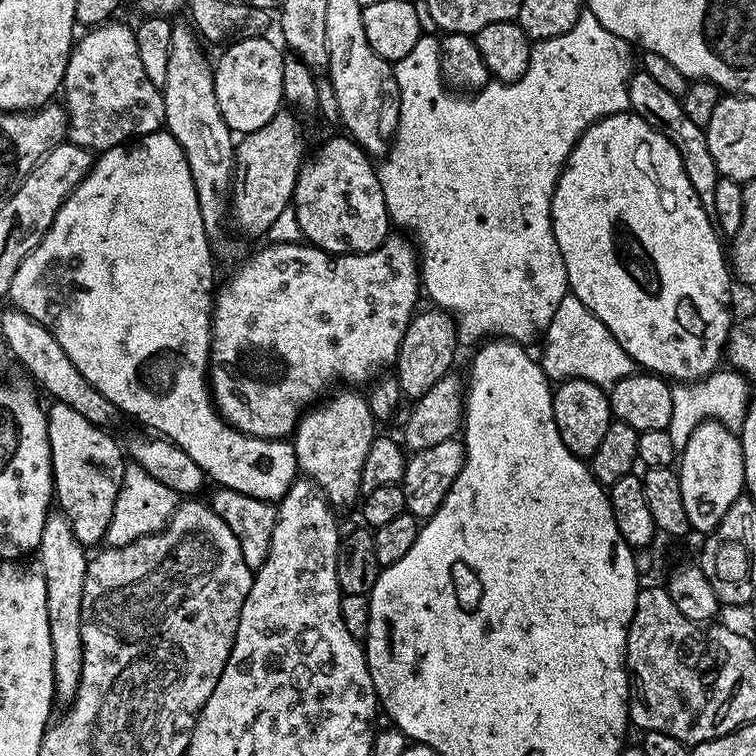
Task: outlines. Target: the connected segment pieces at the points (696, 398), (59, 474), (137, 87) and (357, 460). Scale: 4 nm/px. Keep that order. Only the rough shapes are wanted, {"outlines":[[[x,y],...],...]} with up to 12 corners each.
{"outlines":[[[735,370],[672,384],[677,449],[707,420],[734,433],[750,385]],[[47,409],[54,500],[74,538],[108,535],[126,456],[78,410]],[[117,22],[72,45],[67,143],[93,154],[164,128],[136,33]],[[336,390],[290,440],[297,469],[336,510],[361,499],[378,421]]]}

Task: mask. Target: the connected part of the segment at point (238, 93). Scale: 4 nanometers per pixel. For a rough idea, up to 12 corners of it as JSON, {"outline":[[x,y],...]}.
{"outline":[[264,36],[229,44],[212,77],[233,134],[285,103],[284,52]]}

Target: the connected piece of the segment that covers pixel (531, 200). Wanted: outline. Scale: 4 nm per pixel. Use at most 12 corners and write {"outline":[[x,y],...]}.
{"outline":[[587,10],[456,100],[395,61],[388,219],[461,345],[539,341],[569,295],[552,199],[629,111]]}

